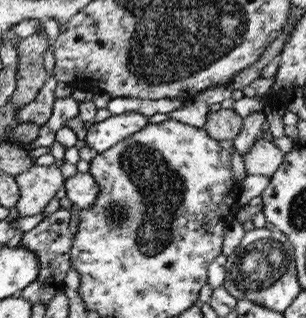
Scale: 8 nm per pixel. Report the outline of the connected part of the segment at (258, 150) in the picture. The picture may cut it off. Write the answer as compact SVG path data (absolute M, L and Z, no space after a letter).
M258 138L257 142L248 149L244 155L243 161L247 174L260 174L260 176L268 176L280 168L285 157L285 153L274 146L272 142L268 142L263 138Z

